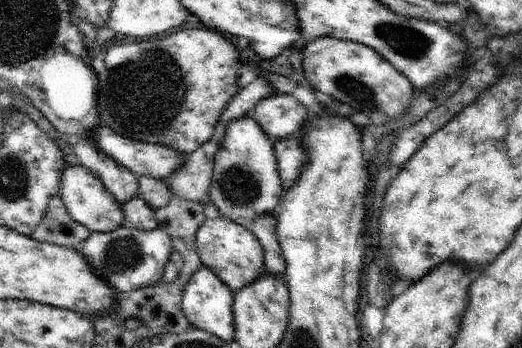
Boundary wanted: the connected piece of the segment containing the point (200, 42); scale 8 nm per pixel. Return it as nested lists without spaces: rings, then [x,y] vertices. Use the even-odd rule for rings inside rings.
[[[192,28],[165,35],[163,39],[111,47],[105,55],[105,63],[113,63],[115,67],[107,67],[101,75],[97,74],[101,81],[97,90],[101,124],[120,136],[171,147],[177,153],[189,155],[199,149],[213,135],[223,111],[240,90],[237,70],[243,65],[237,61],[239,53],[235,45],[223,35],[215,29]]]

